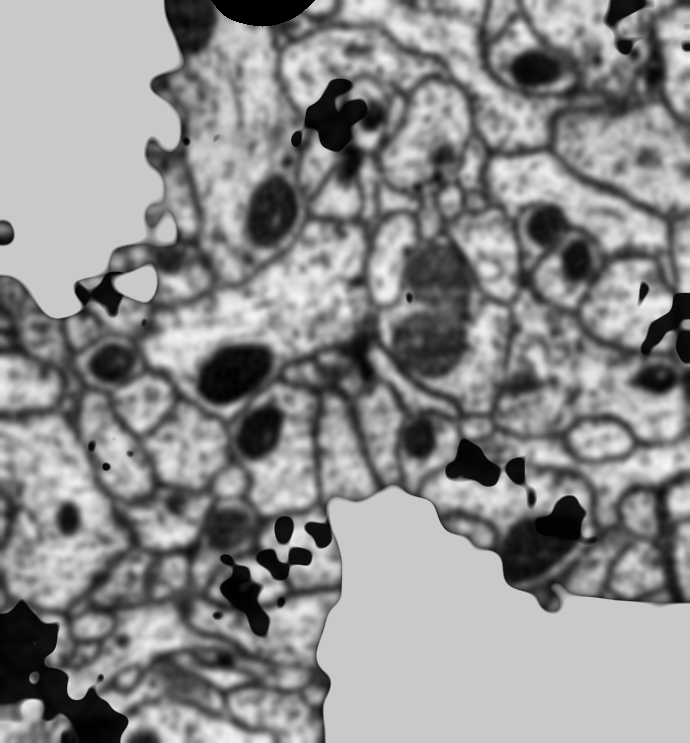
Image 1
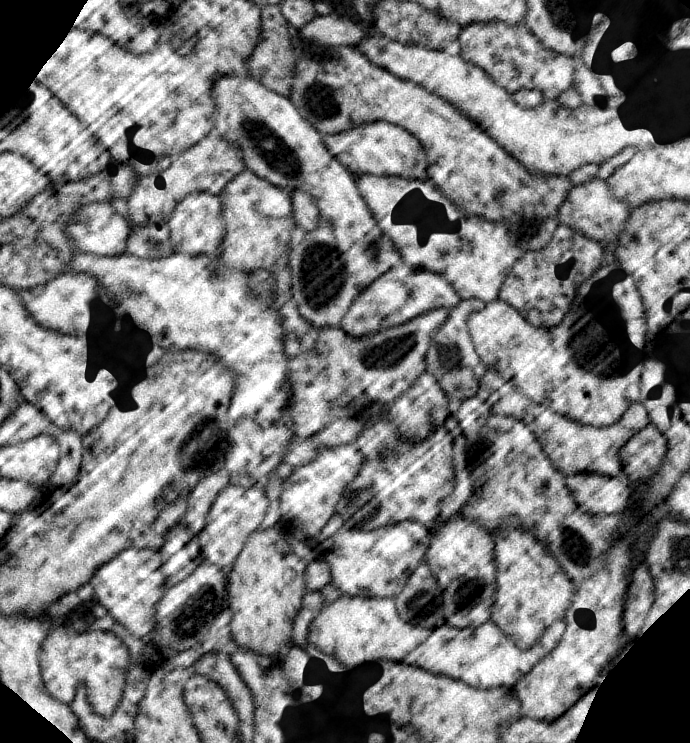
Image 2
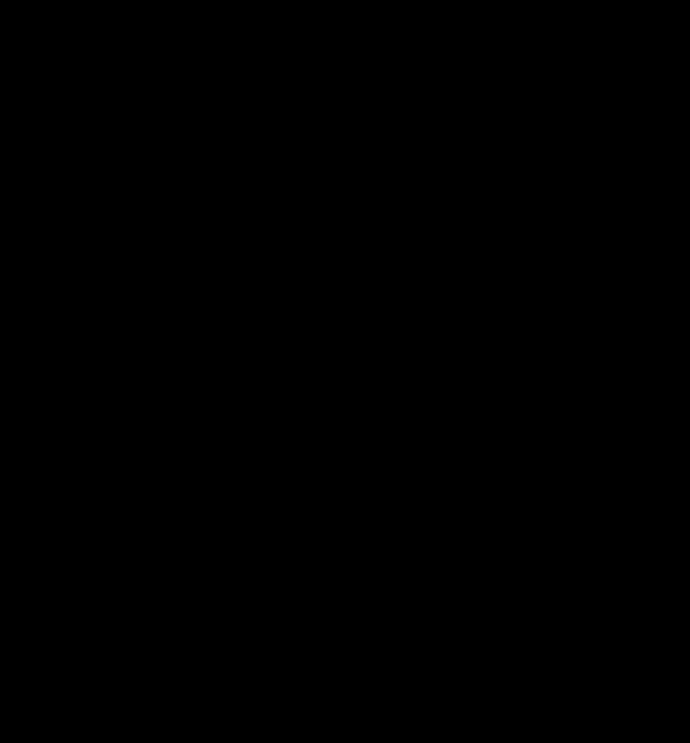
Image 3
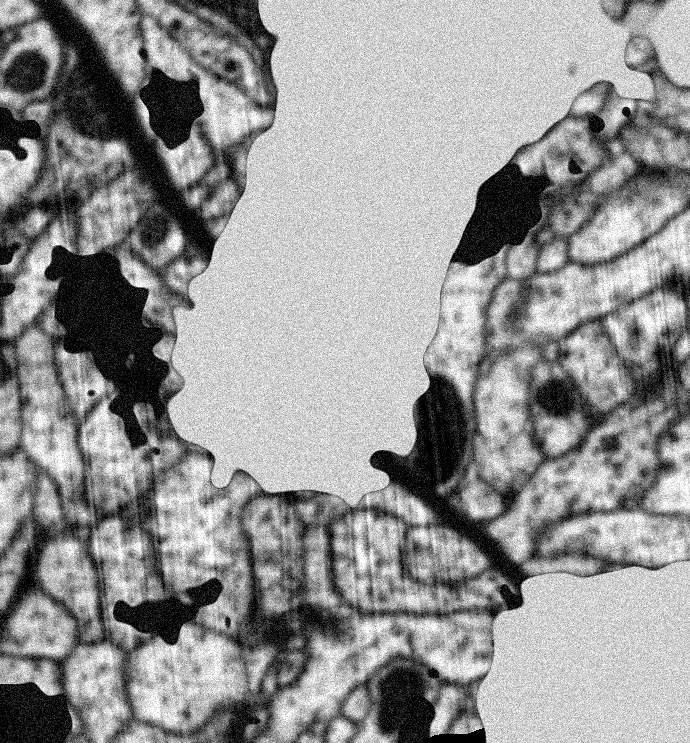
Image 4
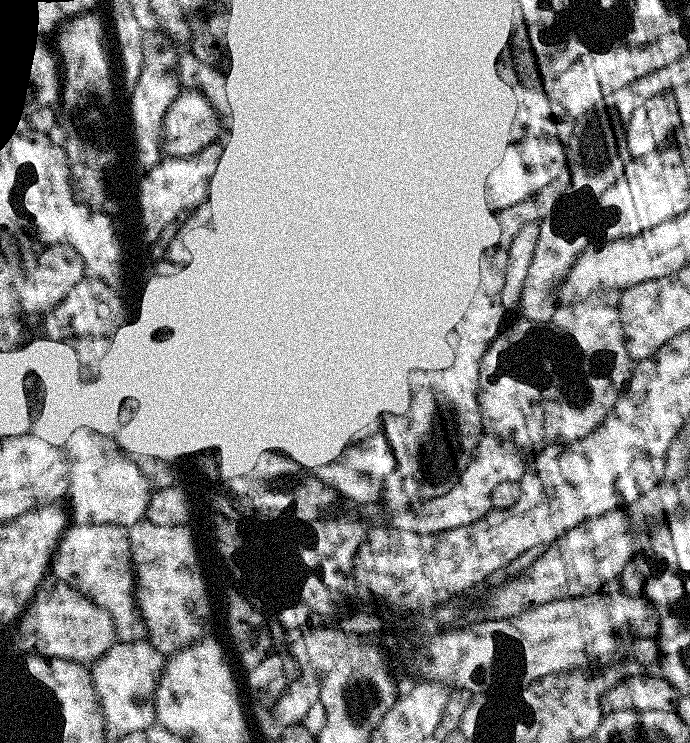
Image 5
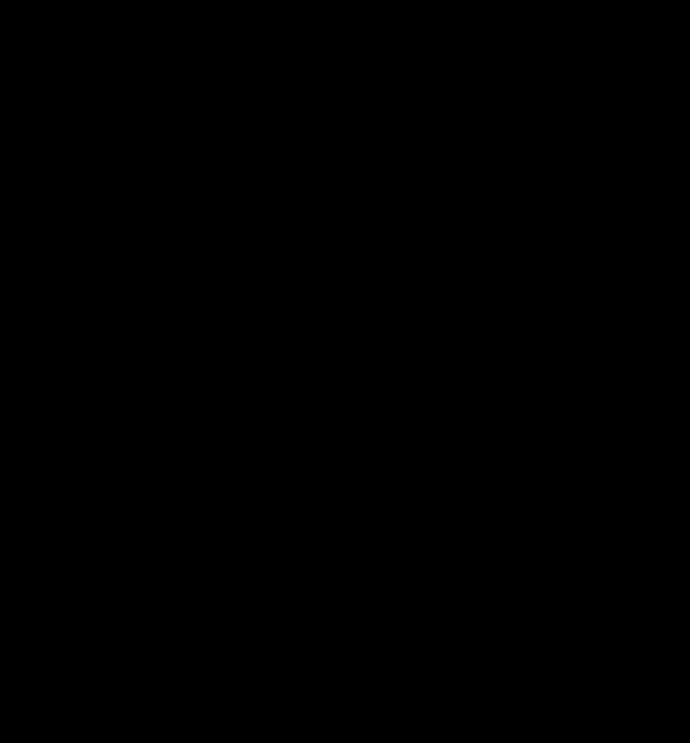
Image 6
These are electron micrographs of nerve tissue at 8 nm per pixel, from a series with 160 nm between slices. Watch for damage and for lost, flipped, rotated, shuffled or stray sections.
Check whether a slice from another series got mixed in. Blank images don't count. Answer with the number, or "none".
none

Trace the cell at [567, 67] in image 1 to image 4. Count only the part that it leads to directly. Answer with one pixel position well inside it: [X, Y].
[216, 108]

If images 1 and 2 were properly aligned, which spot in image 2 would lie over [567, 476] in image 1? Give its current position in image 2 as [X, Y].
[585, 425]

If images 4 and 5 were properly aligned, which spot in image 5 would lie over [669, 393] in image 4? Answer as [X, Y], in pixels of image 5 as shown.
[674, 385]

